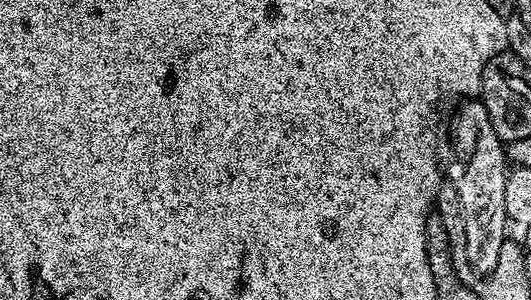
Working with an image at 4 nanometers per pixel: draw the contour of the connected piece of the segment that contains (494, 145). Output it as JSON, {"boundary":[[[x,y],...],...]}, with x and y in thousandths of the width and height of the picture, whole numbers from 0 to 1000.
{"boundary":[[[885,327],[855,400],[855,523],[847,533],[844,600],[866,647],[866,700],[874,700],[878,770],[878,867],[906,913],[934,900],[934,860],[942,860],[942,820],[957,797],[957,737],[949,687],[949,620],[957,570],[957,507],[949,470],[927,433],[919,367],[906,330]]]}

